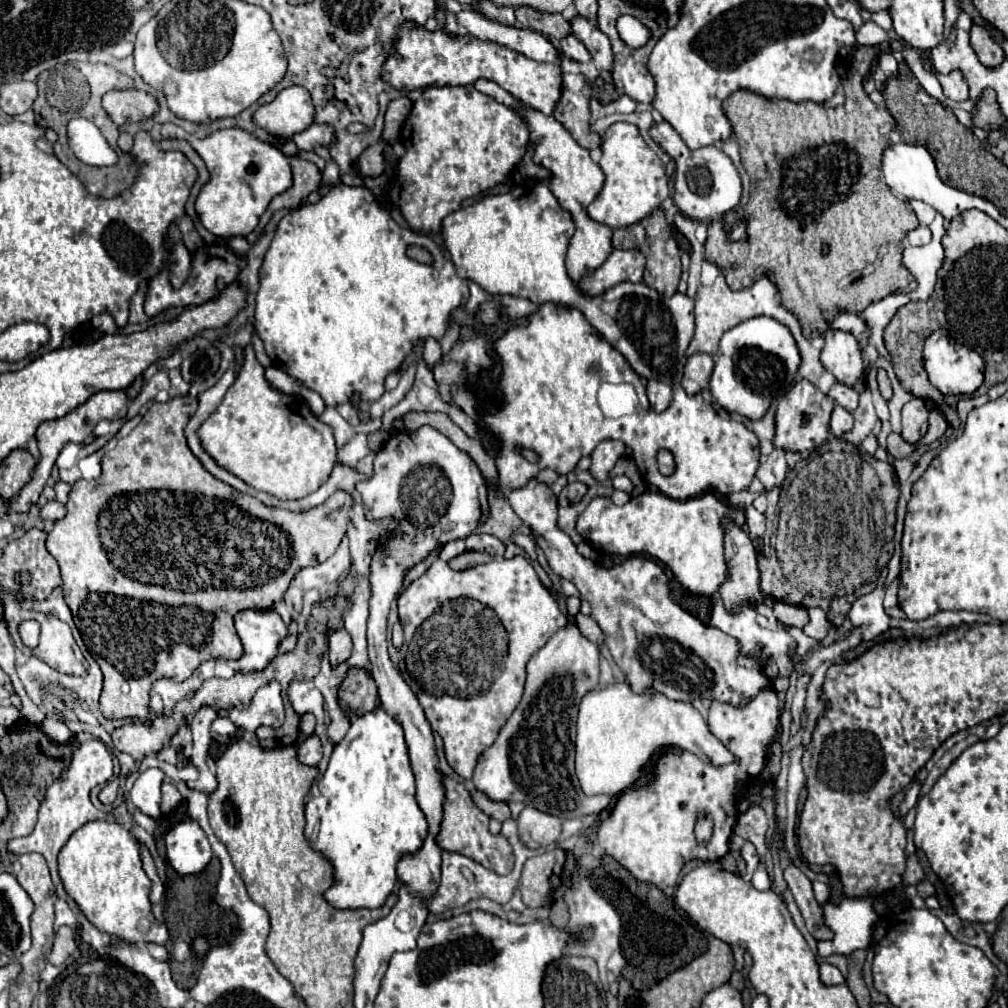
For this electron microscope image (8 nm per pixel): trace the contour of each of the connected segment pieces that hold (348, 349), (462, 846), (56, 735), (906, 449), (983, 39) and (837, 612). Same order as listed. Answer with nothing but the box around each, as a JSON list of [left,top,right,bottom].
[[254,185,468,405],[436,777,512,873],[38,717,74,744],[888,433,916,459],[970,25,1004,67],[834,599,850,627]]

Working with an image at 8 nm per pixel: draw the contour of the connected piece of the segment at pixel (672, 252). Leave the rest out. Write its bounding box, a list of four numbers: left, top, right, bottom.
[612,209,680,297]

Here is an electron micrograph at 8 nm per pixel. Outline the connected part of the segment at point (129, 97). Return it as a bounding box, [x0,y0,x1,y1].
[102,89,158,127]

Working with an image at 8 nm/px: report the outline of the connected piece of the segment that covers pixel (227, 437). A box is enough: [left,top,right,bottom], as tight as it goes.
[200,345,338,501]

